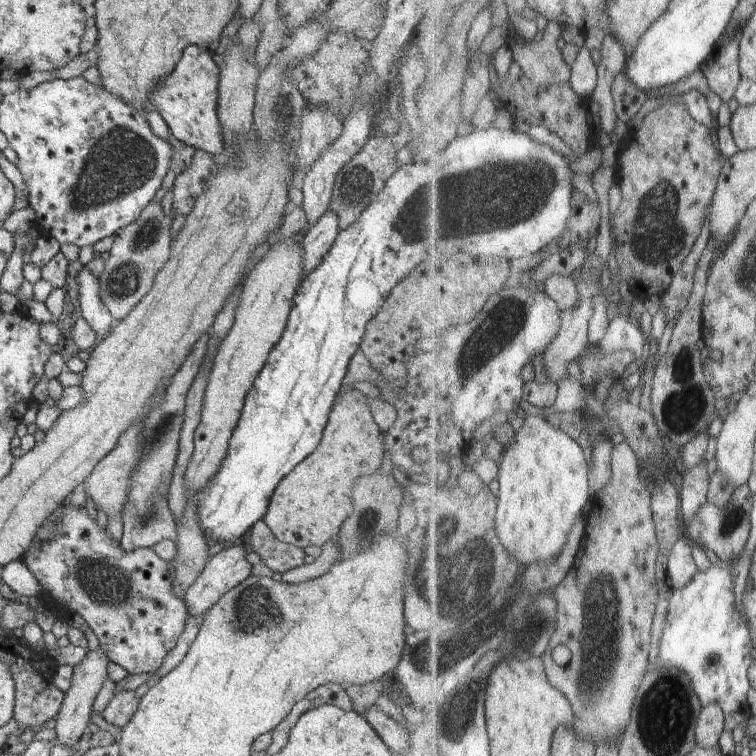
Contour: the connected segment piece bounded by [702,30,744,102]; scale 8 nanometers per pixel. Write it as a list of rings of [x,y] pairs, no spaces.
[[[743,30],[739,31],[737,36],[730,41],[724,36],[717,46],[717,50],[703,64],[702,68],[712,90],[726,102],[737,96],[739,86],[744,80],[741,65],[742,37]]]

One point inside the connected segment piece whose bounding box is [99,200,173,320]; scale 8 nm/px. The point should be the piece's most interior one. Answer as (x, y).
(140, 249)

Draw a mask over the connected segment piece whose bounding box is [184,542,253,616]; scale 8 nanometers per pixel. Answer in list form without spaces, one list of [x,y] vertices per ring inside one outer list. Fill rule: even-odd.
[[[234,542],[214,555],[196,579],[196,582],[185,594],[185,604],[190,610],[190,616],[206,614],[230,589],[233,589],[251,575],[253,568],[246,559],[247,548],[241,542]]]

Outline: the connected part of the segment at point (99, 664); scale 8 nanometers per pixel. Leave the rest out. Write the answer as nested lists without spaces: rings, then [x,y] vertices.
[[[99,645],[94,650],[86,649],[86,652],[85,658],[79,664],[73,666],[74,672],[72,674],[71,686],[65,692],[63,703],[55,716],[56,725],[54,728],[57,734],[56,738],[67,747],[76,747],[76,744],[78,744],[84,729],[90,721],[94,699],[108,676],[107,670],[110,659],[107,657],[105,648]]]

